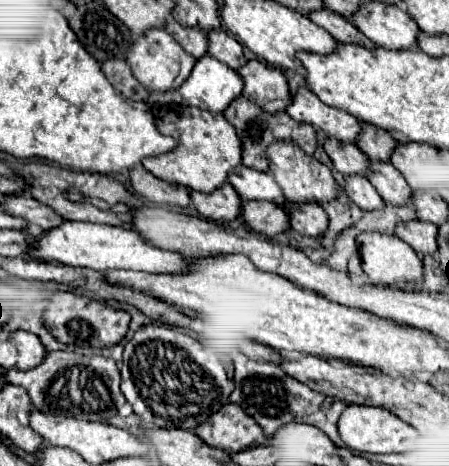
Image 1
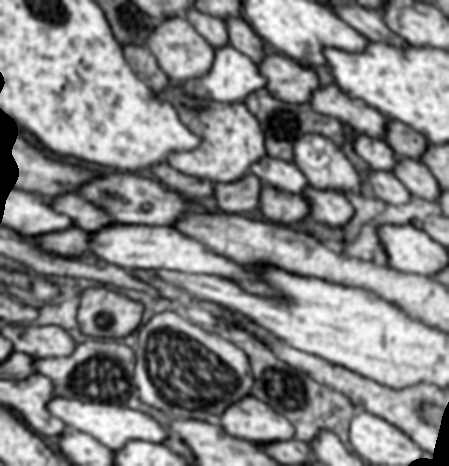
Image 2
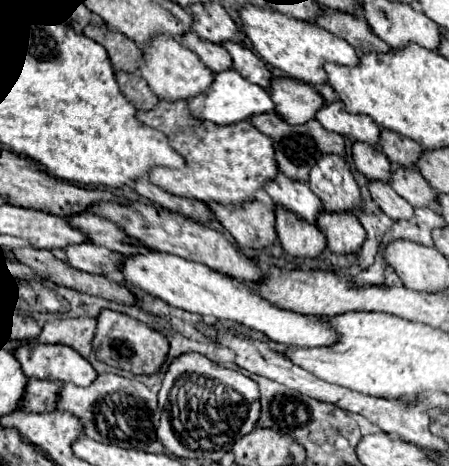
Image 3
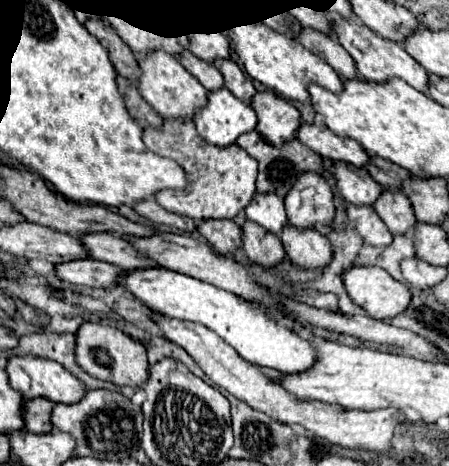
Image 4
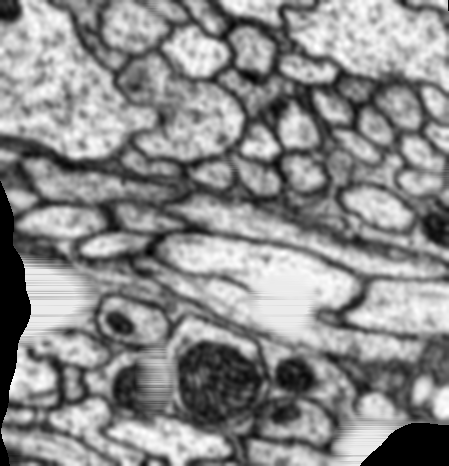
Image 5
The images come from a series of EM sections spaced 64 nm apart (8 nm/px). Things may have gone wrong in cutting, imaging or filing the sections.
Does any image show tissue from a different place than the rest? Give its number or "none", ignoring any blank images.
none

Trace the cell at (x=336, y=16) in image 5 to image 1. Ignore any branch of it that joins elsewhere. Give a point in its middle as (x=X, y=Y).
(x=414, y=98)

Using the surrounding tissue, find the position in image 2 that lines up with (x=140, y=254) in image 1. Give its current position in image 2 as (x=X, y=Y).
(x=161, y=249)

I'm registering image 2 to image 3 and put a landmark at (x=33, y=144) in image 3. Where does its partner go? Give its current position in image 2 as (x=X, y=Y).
(x=35, y=114)

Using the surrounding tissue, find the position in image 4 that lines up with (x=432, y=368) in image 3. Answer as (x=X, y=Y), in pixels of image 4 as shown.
(x=398, y=390)

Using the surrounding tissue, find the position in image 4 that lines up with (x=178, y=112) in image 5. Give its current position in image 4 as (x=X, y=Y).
(x=196, y=170)

